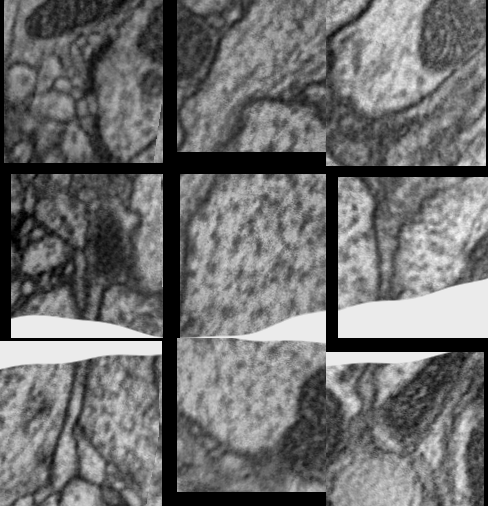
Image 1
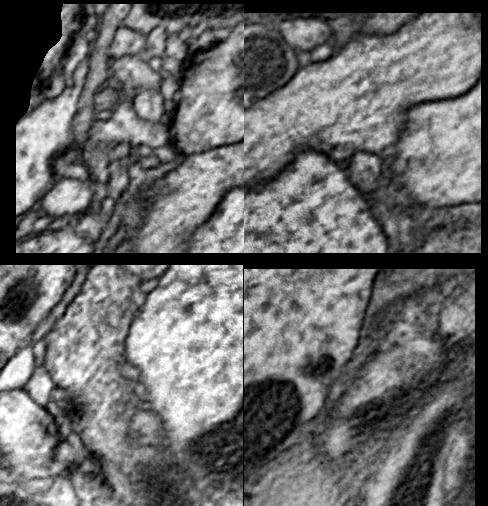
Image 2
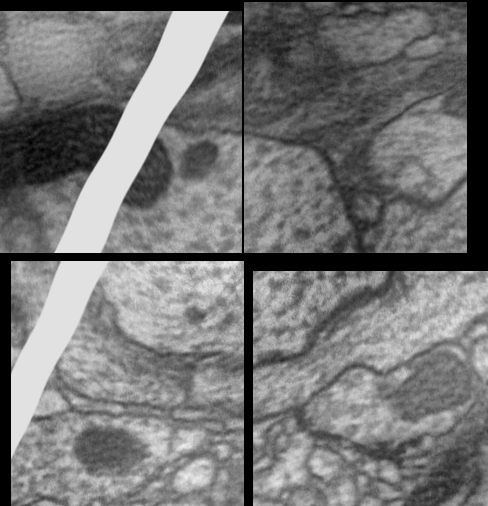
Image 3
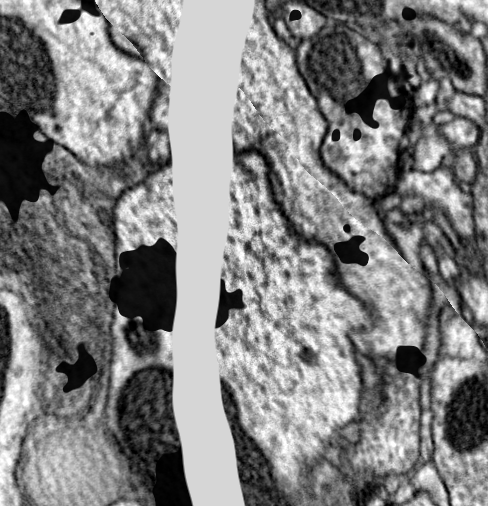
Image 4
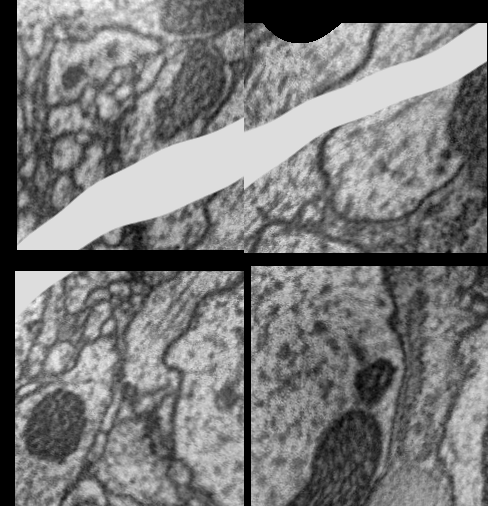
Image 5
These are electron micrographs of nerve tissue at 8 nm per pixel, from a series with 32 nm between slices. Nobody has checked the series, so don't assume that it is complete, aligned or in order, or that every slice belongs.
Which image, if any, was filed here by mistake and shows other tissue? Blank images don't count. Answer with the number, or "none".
none

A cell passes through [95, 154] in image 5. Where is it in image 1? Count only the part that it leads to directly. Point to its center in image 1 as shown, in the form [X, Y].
[75, 148]

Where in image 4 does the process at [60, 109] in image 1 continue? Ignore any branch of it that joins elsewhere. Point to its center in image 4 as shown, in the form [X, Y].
[462, 134]

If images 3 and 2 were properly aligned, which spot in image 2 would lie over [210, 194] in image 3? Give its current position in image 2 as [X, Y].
[299, 340]

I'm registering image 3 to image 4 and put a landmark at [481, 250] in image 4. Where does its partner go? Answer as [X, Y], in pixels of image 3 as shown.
[232, 486]

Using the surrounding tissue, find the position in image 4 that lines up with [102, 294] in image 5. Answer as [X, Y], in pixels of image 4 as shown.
[433, 210]

